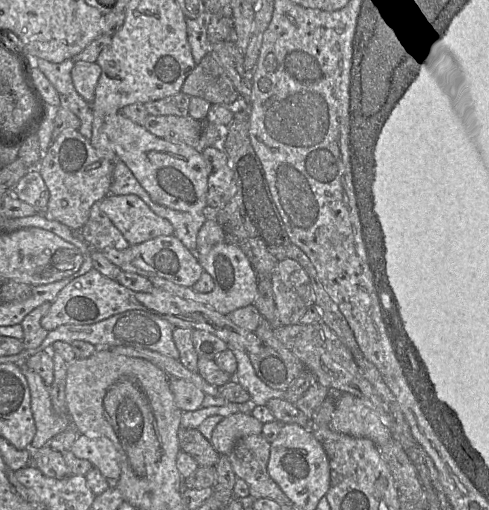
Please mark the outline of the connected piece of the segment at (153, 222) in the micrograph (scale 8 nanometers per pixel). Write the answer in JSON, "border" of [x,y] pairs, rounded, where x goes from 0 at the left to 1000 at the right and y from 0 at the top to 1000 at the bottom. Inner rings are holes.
{"border":[[[221,382],[204,394],[204,410],[266,480],[356,459],[352,439],[319,422],[280,382]]]}

